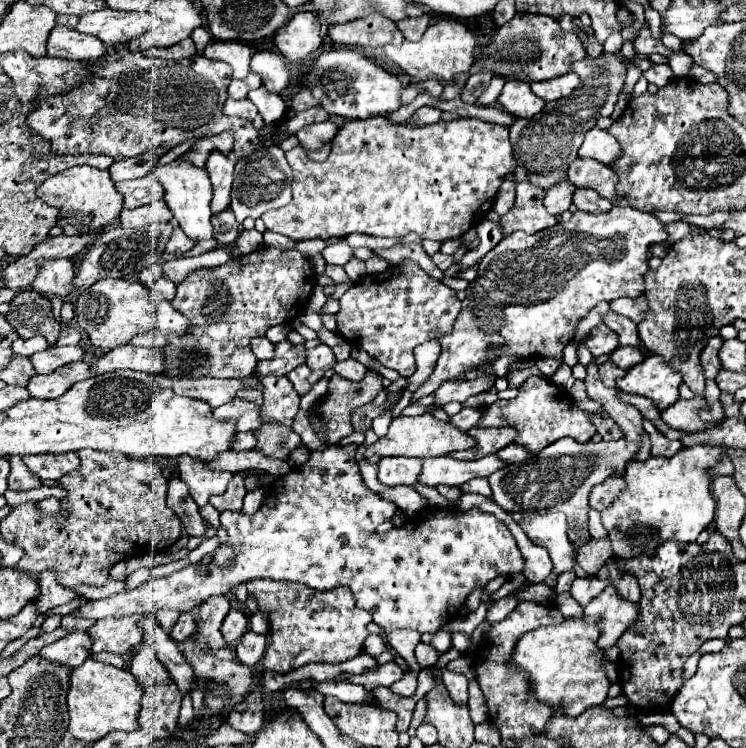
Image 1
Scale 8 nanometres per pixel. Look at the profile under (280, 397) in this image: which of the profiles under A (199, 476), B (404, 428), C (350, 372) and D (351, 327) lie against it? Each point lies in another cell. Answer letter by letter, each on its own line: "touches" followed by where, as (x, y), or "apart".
A: apart
B: apart
C: apart
D: apart

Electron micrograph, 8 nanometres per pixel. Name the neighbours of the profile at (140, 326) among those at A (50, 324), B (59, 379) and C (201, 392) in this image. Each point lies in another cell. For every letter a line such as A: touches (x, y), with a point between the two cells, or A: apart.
A: apart
B: apart
C: apart

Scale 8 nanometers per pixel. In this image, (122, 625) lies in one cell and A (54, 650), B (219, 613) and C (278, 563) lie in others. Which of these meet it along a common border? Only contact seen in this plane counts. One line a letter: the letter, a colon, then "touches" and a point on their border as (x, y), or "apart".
A: touches (90, 641)
B: apart
C: touches (119, 617)

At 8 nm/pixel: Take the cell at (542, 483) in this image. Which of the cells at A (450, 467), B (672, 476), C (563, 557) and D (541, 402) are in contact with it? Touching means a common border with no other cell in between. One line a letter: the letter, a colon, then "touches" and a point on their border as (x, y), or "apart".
A: touches (496, 470)
B: touches (625, 465)
C: touches (549, 512)
D: touches (562, 438)

